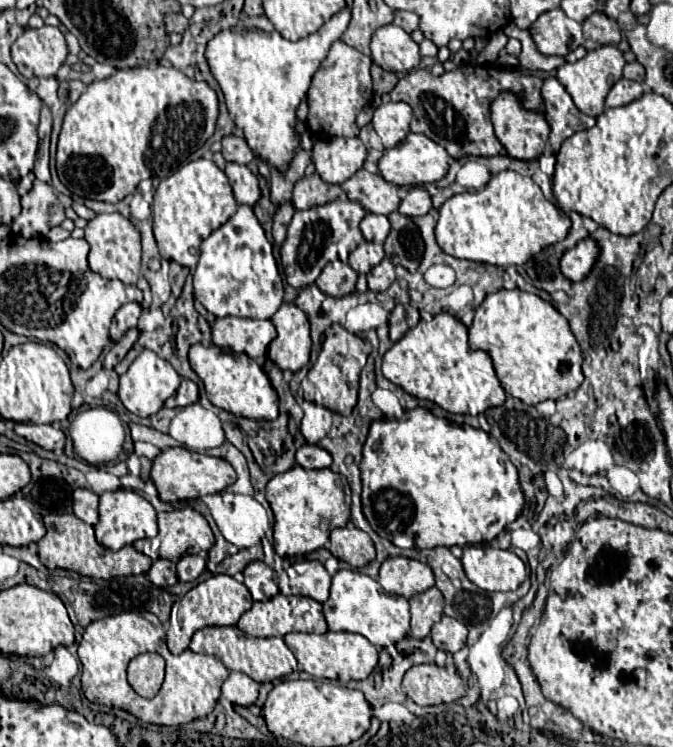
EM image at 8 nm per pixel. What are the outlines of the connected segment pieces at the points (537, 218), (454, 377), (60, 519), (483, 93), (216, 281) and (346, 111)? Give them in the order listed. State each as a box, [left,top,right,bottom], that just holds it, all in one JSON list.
[[435,170,569,266],[383,312,505,416],[37,513,151,580],[389,64,543,160],[193,206,283,320],[307,40,373,138]]

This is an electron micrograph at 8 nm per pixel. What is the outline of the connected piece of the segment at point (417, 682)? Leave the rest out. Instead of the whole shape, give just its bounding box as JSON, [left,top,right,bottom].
[403,664,465,706]

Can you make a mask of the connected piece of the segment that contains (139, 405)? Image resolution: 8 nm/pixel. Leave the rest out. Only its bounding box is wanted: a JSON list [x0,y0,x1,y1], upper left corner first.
[119,350,181,418]

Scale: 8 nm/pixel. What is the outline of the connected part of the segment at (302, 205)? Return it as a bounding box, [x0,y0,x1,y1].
[293,174,343,210]

